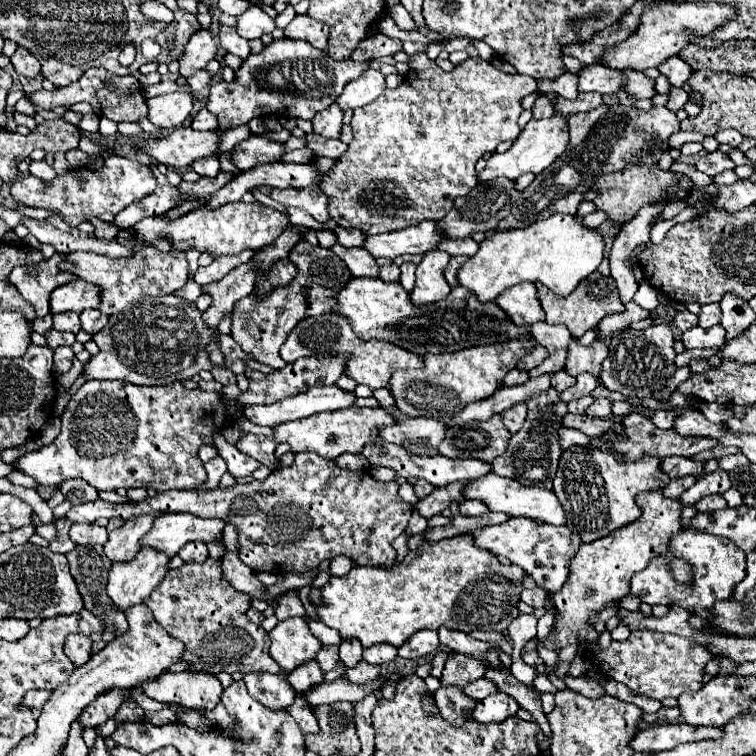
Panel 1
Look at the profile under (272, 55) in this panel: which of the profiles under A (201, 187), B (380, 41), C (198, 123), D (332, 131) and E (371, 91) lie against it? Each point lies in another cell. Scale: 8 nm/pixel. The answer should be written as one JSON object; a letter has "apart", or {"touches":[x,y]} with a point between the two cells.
{"A":"apart","B":{"touches":[359,61]},"C":{"touches":[214,114]},"D":{"touches":[322,109]},"E":{"touches":[348,83]}}

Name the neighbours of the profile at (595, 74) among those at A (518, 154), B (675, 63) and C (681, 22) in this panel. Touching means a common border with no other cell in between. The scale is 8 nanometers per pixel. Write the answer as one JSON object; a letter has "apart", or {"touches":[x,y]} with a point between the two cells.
{"A":"apart","B":"apart","C":{"touches":[611,67]}}

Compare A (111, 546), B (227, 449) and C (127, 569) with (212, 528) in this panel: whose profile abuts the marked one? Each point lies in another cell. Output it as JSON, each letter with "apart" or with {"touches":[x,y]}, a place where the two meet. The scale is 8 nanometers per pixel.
{"A":{"touches":[150,529]},"B":"apart","C":{"touches":[157,549]}}

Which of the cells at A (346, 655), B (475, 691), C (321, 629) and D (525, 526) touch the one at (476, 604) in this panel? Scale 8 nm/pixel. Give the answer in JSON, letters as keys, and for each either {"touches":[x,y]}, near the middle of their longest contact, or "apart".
{"A":{"touches":[354,638]},"B":"apart","C":{"touches":[331,627]},"D":{"touches":[482,547]}}

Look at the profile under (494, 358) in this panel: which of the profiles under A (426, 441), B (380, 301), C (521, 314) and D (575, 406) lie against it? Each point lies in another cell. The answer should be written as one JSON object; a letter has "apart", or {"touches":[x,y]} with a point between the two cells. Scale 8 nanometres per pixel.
{"A":{"touches":[425,416]},"B":{"touches":[459,350]},"C":"apart","D":"apart"}

